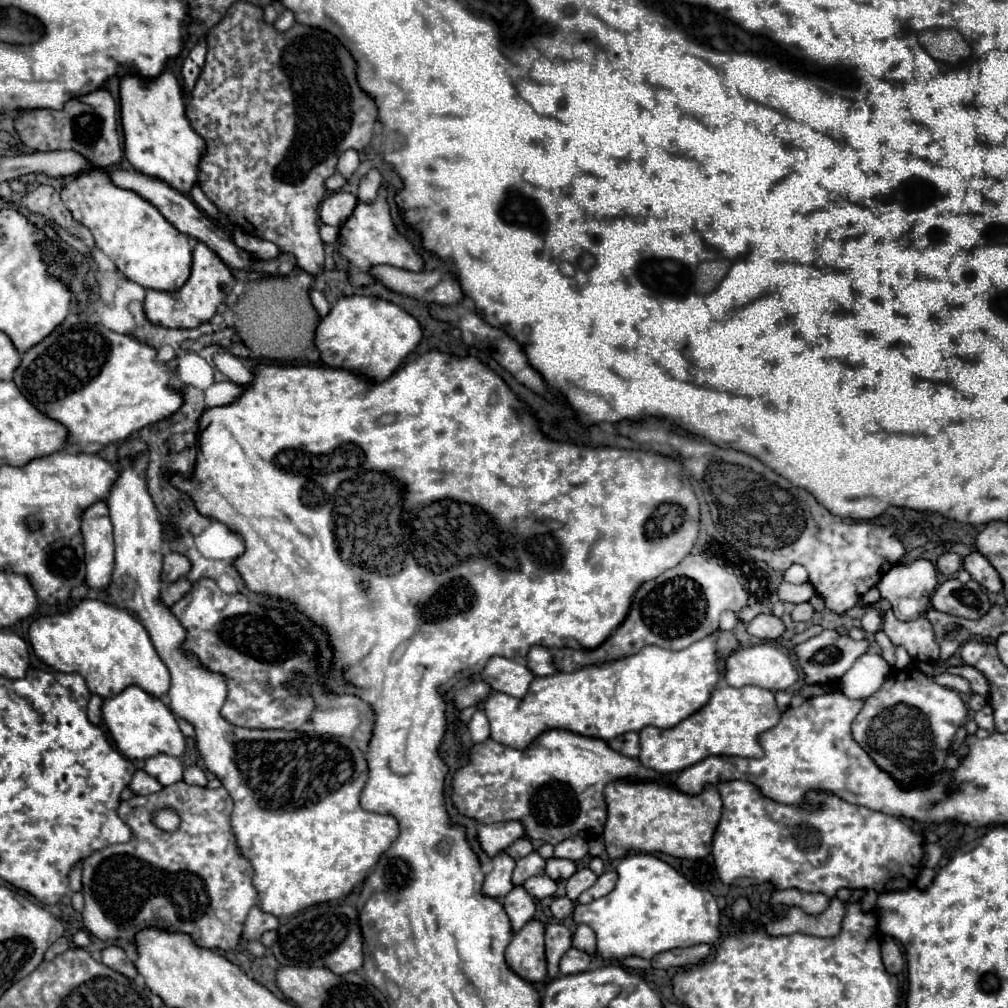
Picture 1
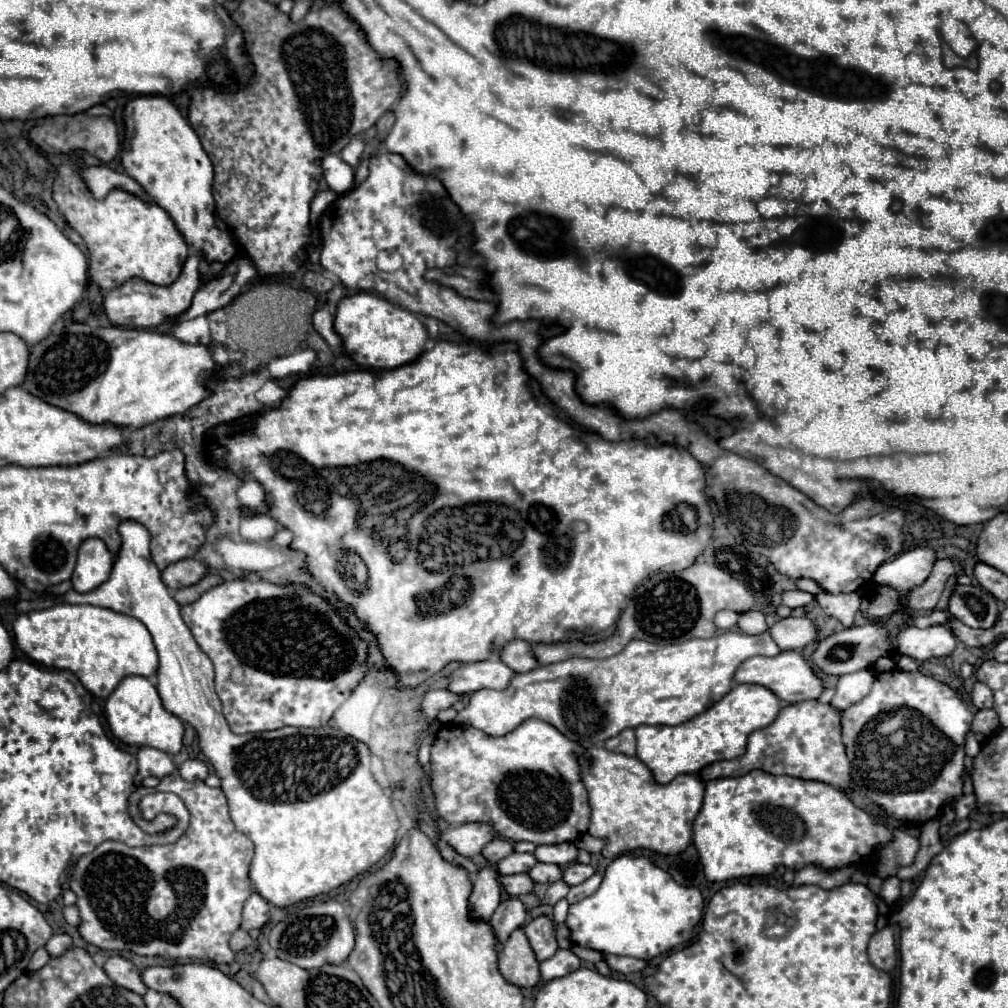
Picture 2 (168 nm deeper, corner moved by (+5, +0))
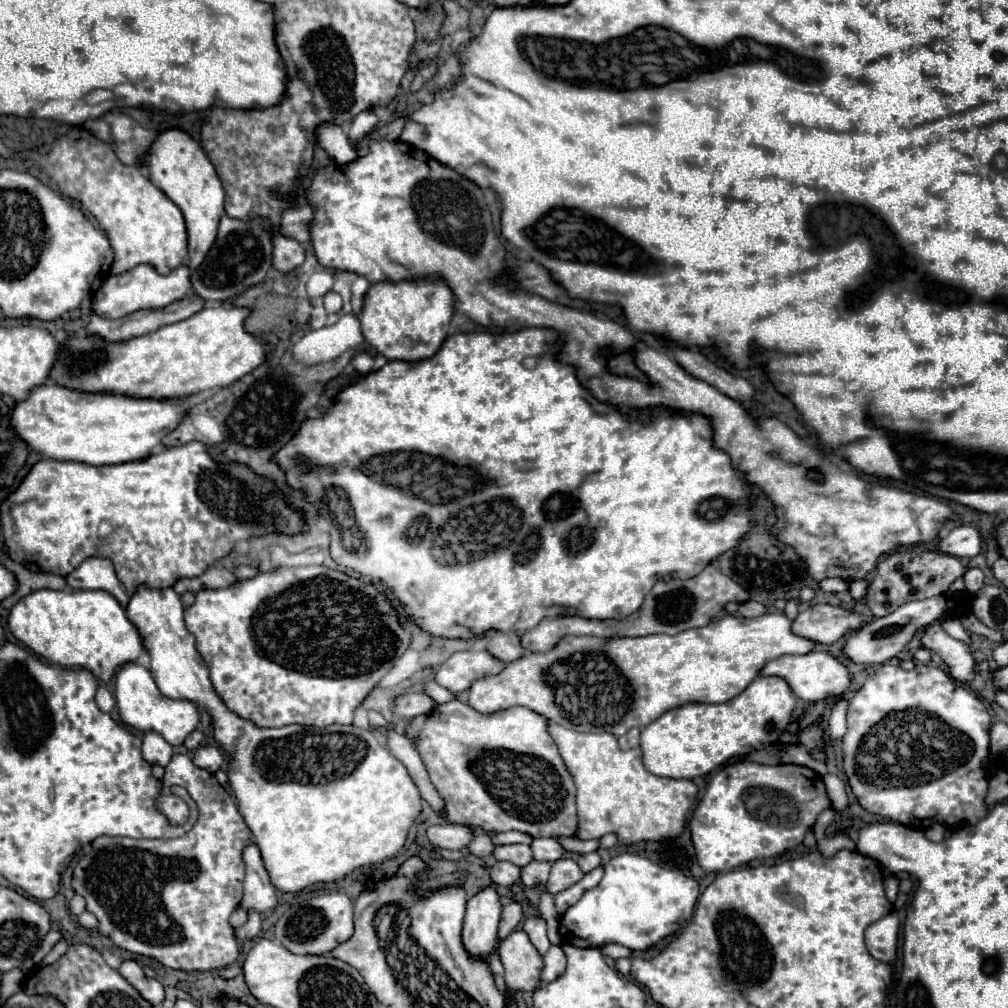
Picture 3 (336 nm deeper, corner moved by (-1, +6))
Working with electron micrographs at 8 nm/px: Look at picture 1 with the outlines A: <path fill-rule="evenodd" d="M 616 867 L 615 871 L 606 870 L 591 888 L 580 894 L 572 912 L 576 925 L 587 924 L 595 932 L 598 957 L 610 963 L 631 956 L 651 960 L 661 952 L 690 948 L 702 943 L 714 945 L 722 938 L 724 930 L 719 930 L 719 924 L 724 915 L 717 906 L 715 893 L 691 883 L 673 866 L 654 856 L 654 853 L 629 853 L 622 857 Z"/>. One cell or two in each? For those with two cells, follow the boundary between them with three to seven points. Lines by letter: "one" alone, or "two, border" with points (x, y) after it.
A: two, border (616, 870), (617, 879), (615, 884), (605, 895), (587, 903), (577, 902)

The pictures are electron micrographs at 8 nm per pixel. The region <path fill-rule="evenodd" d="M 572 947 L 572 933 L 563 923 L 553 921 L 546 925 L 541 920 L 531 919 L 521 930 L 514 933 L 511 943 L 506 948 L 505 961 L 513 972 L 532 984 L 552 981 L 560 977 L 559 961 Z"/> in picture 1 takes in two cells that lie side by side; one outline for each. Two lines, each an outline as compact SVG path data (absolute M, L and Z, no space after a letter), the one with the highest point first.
M529 920L514 933L505 952L505 961L511 970L532 984L547 982L545 931L546 924L541 920Z
M551 922L546 925L545 931L545 952L548 977L552 981L560 977L559 961L569 948L573 947L573 937L569 928L561 922Z

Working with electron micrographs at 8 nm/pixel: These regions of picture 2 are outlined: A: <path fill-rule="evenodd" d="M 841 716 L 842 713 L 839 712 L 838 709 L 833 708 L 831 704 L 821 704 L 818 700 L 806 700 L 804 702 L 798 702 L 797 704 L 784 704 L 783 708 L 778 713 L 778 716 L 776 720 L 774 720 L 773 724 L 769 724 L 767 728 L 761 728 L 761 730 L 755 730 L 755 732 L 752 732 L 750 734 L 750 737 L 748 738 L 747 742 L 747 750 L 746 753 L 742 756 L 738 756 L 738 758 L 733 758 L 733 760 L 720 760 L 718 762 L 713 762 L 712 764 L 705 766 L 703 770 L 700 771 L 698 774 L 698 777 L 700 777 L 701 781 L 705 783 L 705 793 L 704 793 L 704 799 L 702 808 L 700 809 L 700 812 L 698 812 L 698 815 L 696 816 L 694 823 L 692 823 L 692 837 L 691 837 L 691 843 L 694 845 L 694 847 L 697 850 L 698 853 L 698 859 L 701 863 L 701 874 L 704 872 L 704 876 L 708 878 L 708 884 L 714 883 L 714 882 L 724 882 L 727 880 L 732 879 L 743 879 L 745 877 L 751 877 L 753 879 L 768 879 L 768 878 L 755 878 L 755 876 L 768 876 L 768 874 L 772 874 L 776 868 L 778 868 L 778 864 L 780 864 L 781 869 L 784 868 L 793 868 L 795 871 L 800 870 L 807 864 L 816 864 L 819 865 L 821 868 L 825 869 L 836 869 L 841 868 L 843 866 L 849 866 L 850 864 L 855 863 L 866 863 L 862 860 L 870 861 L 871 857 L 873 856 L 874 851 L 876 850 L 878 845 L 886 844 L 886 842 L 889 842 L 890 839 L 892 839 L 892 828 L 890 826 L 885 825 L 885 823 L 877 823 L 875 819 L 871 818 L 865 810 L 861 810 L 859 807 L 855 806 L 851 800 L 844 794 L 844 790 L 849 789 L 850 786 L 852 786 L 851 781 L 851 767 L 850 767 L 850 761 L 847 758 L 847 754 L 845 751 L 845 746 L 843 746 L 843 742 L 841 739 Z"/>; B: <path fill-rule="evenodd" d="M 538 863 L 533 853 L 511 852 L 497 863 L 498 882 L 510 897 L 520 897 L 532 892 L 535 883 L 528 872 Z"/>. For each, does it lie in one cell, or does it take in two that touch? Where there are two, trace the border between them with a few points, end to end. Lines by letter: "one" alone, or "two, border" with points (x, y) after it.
A: two, border (704, 782), (718, 777), (741, 775), (758, 768), (774, 774), (824, 781), (842, 791)
B: two, border (527, 873), (513, 873), (499, 874)

